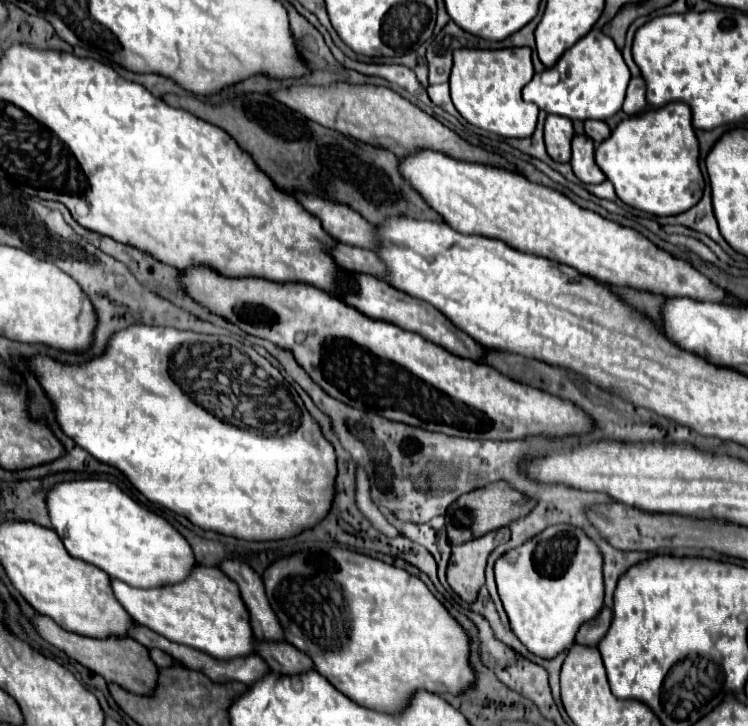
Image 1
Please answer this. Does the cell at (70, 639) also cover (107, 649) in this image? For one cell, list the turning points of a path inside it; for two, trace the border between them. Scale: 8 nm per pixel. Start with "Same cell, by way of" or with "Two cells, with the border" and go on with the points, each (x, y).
Same cell, by way of (89, 645)

